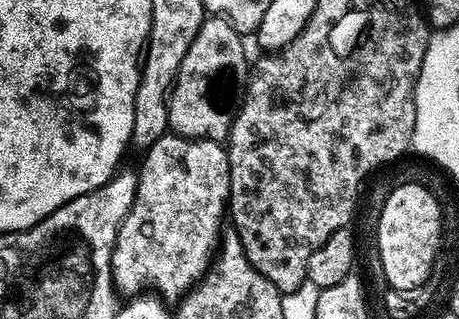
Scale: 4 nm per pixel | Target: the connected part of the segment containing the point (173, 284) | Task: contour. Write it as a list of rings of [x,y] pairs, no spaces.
[[[166,134],[147,148],[143,156],[136,178],[136,197],[118,230],[112,251],[112,285],[124,298],[154,290],[165,302],[179,302],[204,277],[218,251],[230,194],[228,149],[218,140],[188,140]]]

